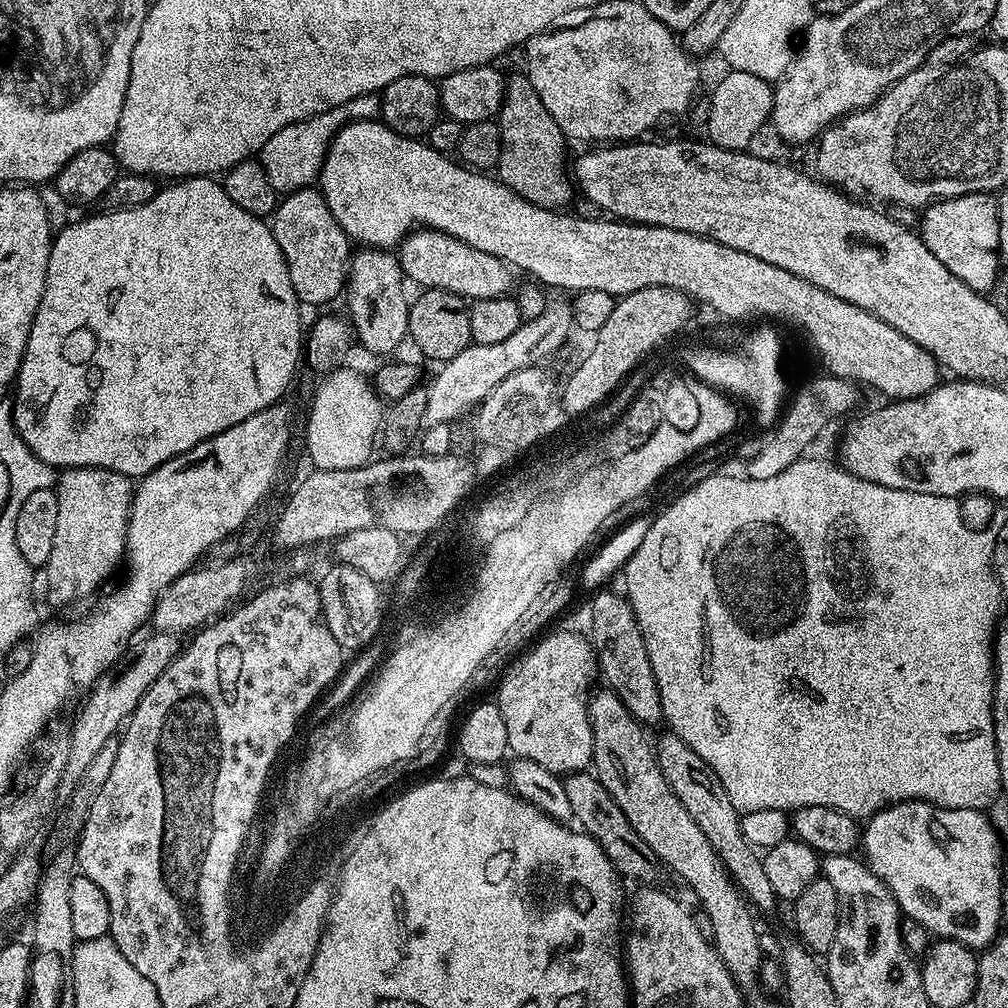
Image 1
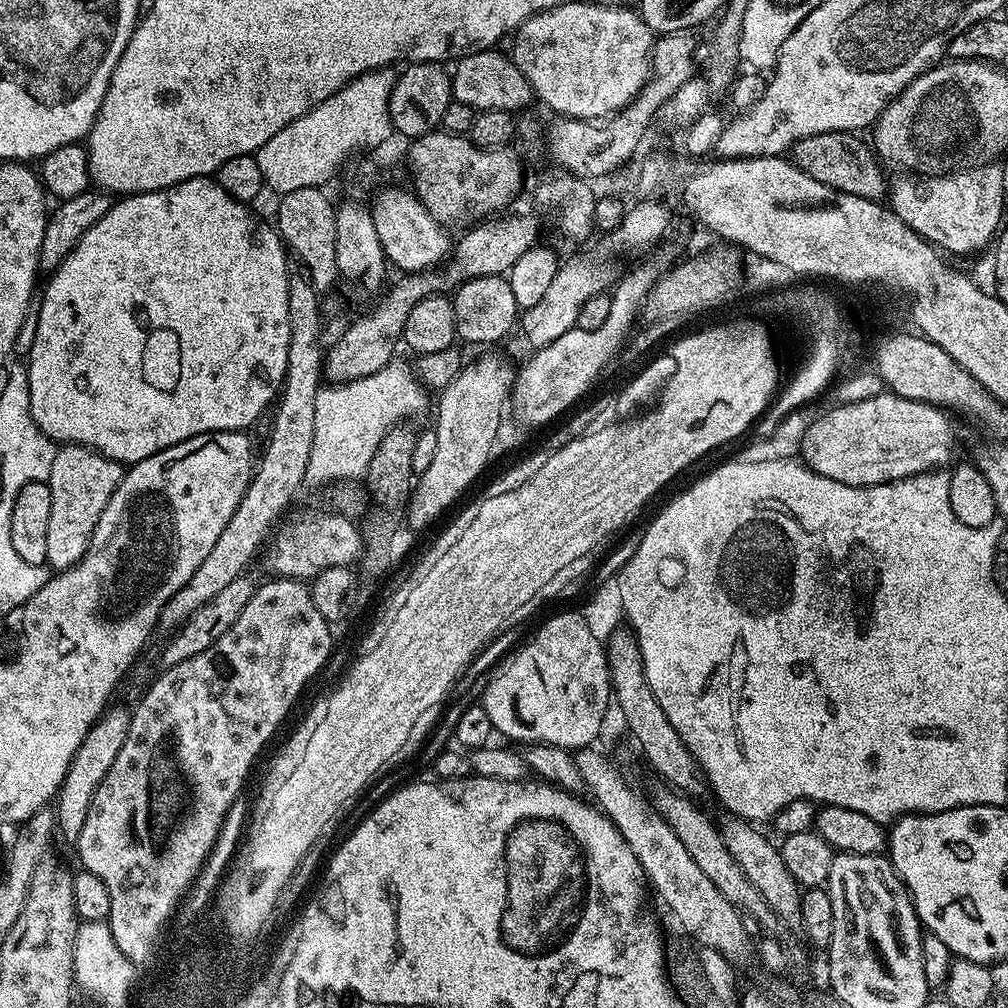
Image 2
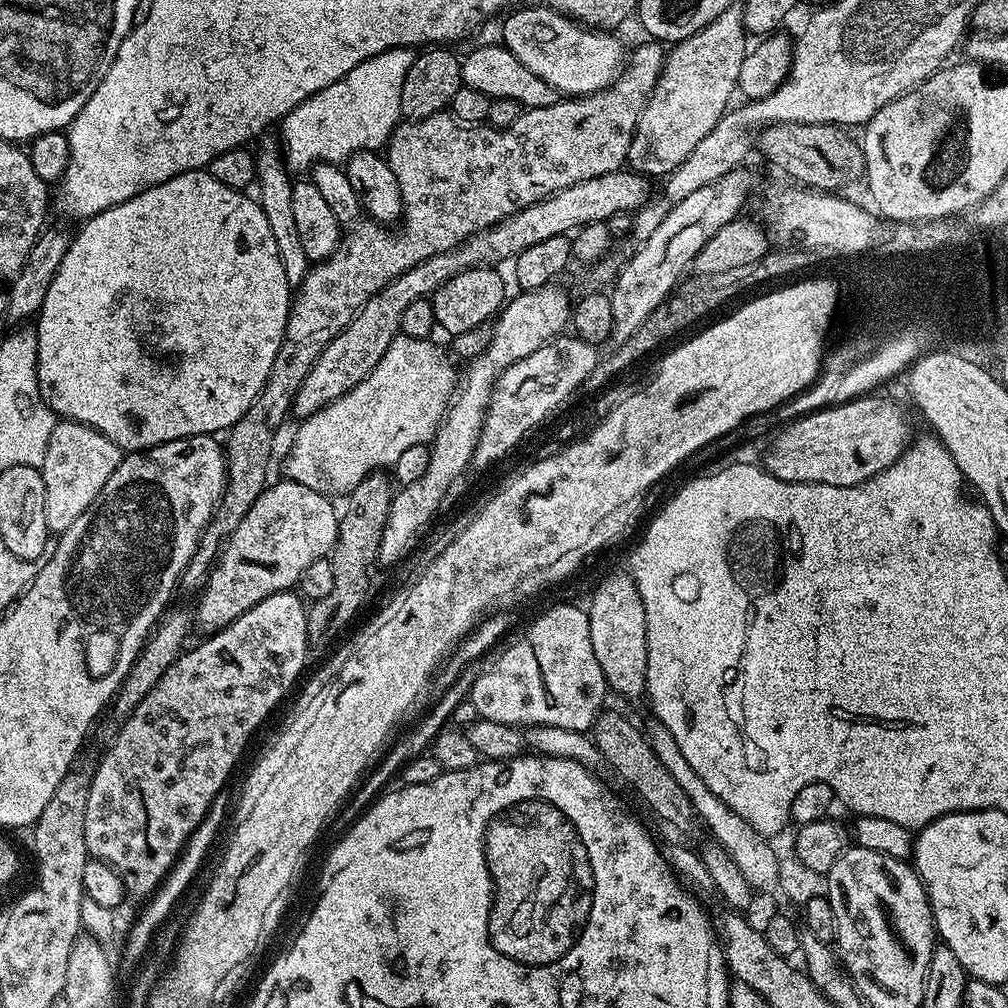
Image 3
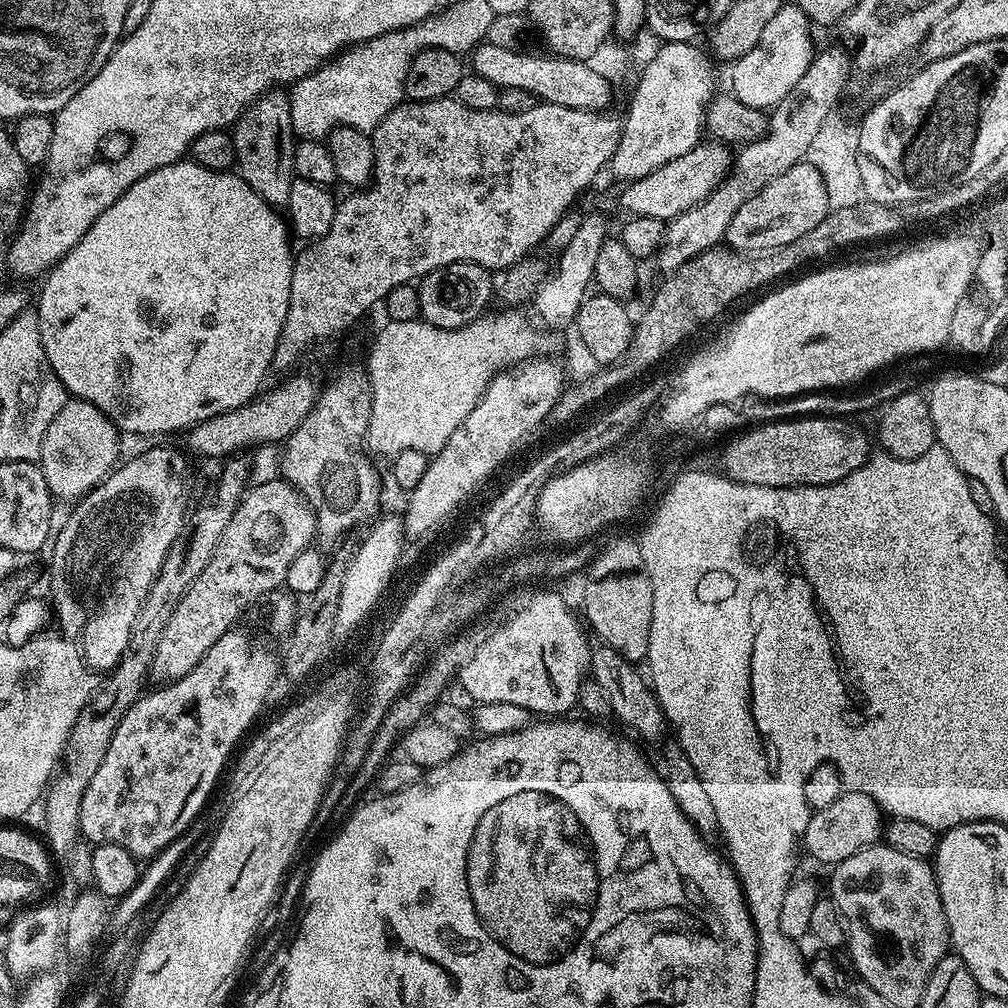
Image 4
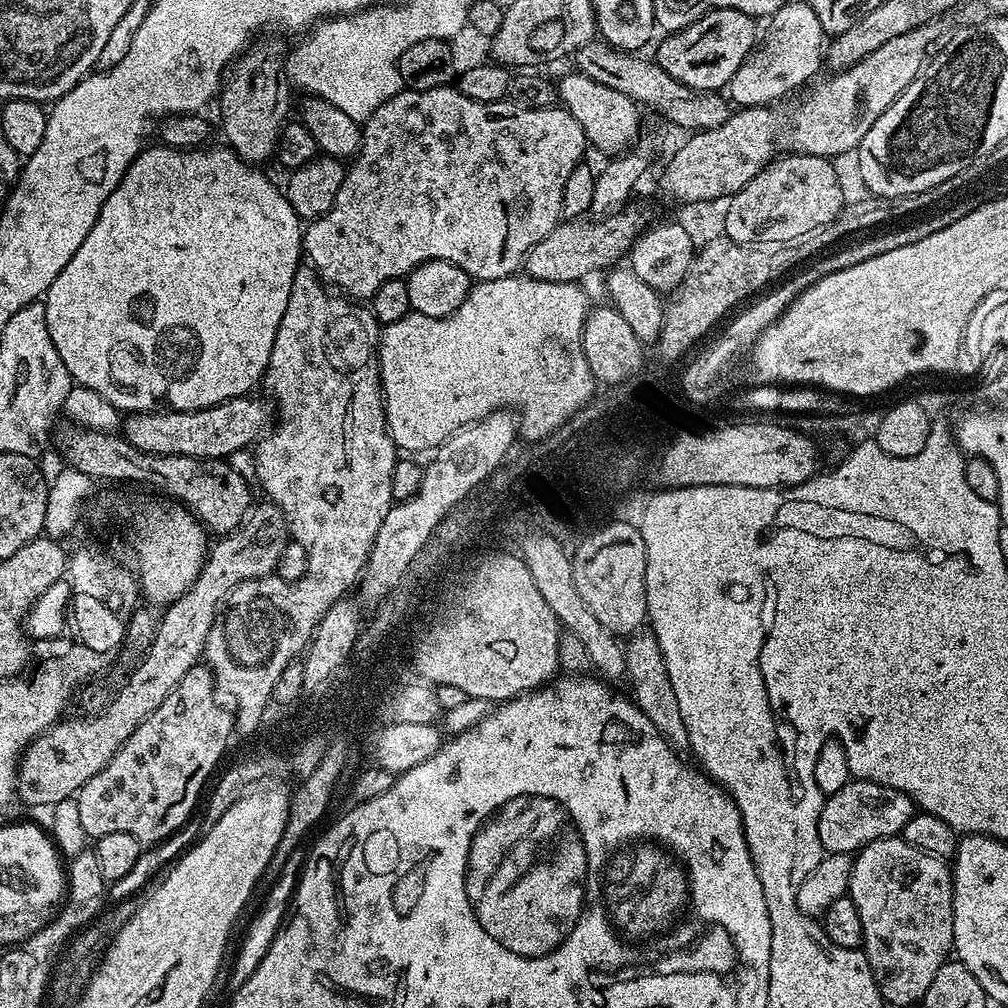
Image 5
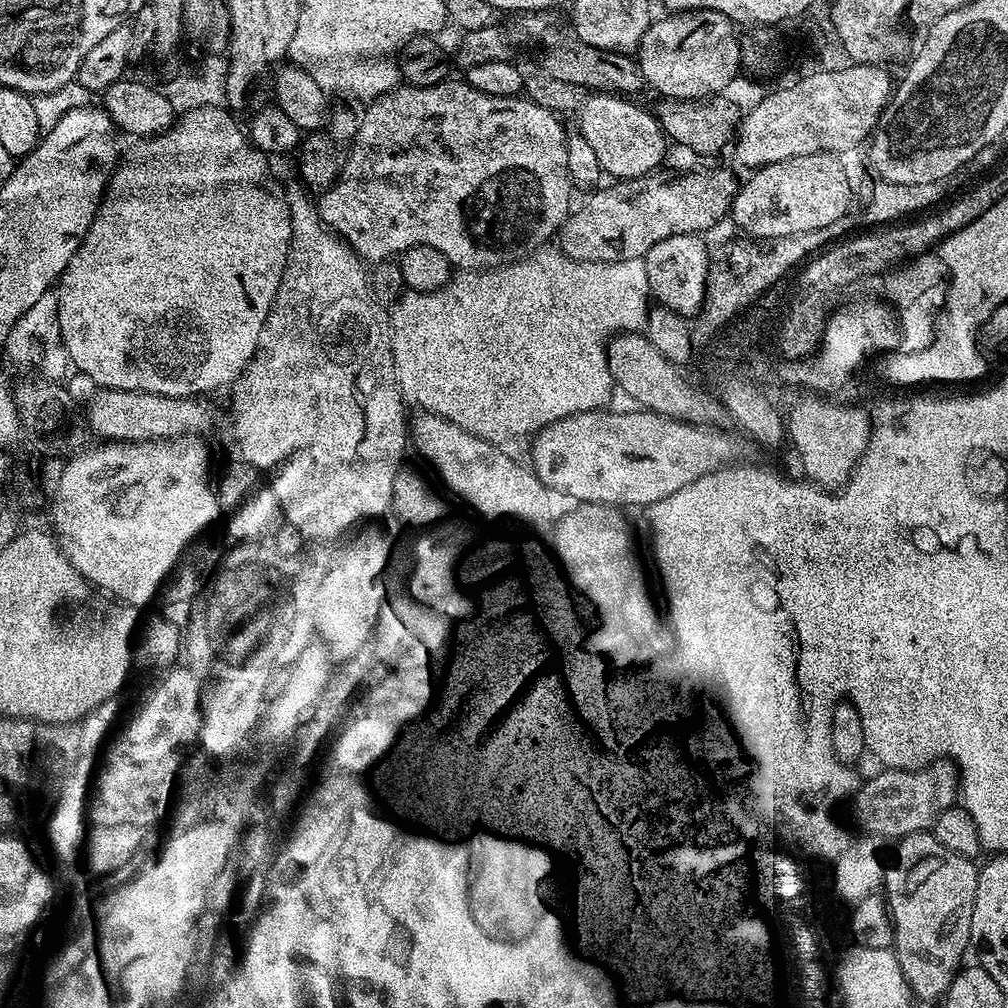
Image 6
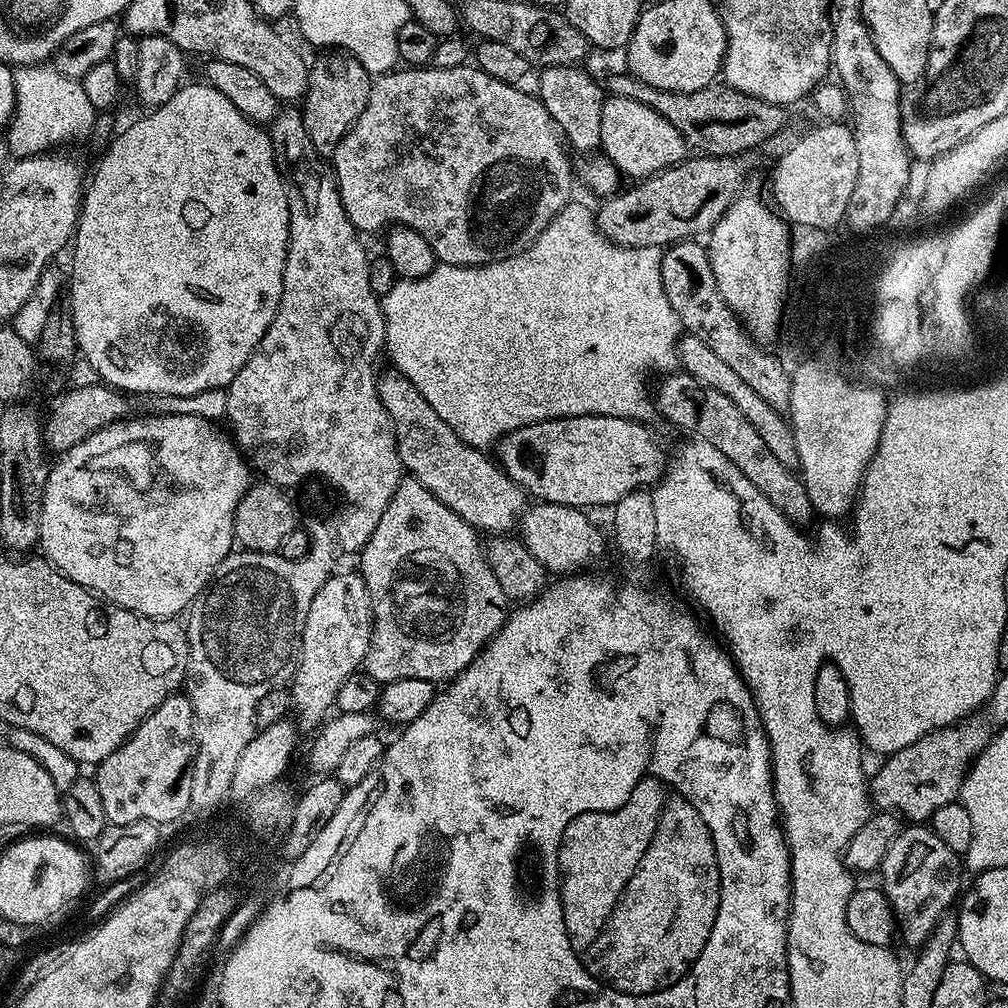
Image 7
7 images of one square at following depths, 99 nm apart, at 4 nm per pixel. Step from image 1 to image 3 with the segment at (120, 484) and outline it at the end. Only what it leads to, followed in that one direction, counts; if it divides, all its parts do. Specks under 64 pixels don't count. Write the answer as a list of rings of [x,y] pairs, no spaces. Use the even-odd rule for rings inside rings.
[[[61,419],[50,433],[50,442],[46,442],[46,458],[40,465],[40,472],[44,476],[46,486],[46,526],[49,533],[61,534],[74,523],[74,518],[82,514],[102,494],[102,486],[106,486],[110,474],[118,470],[122,459],[122,450],[110,438],[106,438],[98,430],[94,430],[85,424],[79,424],[77,420]]]

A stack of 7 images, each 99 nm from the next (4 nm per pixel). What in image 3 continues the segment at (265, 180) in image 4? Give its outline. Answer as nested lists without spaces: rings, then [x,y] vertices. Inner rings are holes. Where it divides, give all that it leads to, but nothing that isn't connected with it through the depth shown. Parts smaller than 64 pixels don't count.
[[[272,134],[265,135],[259,144],[260,149],[255,149],[254,152],[256,161],[254,188],[255,191],[260,191],[258,203],[260,209],[266,214],[266,222],[270,222],[271,232],[274,233],[274,246],[278,246],[278,258],[282,258],[282,270],[286,270],[288,287],[295,290],[302,286],[310,261],[306,250],[302,250],[302,238],[298,238],[298,226],[294,226],[294,202],[292,201],[294,180],[289,173],[288,165],[284,162],[284,153],[277,137]]]

